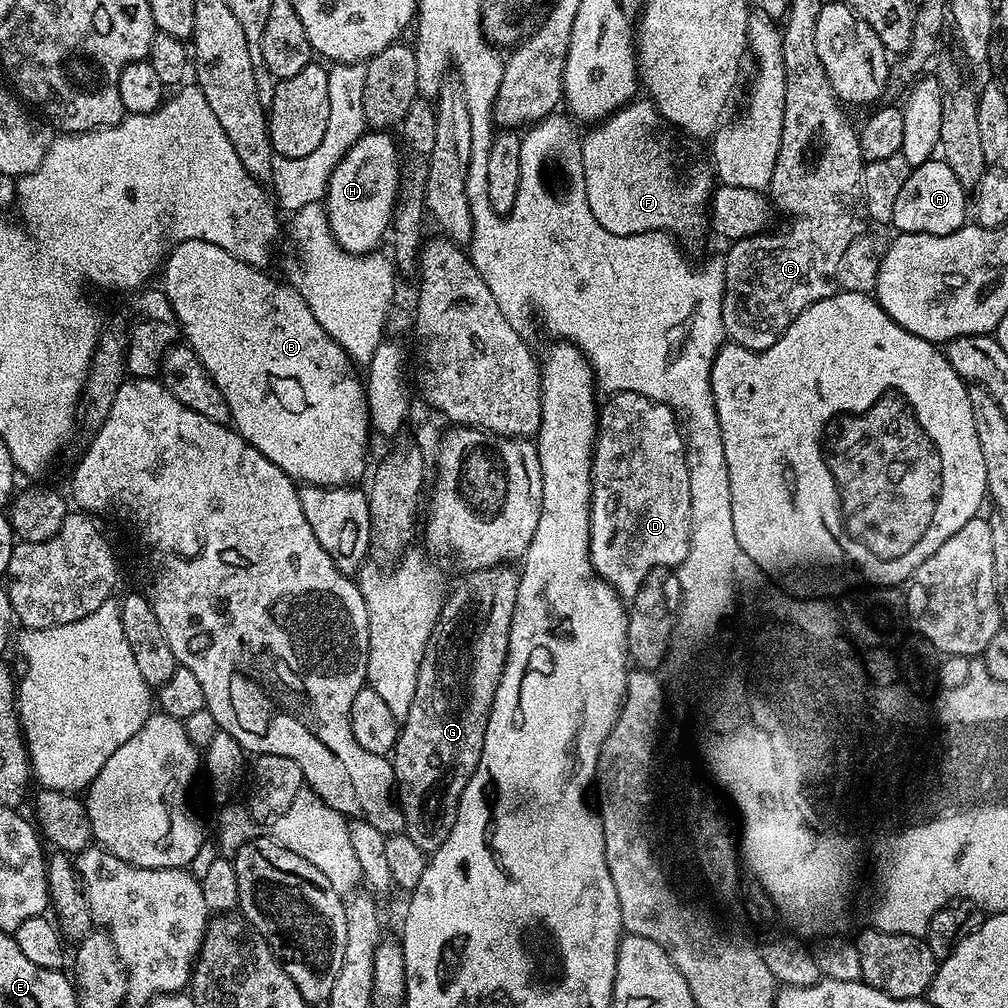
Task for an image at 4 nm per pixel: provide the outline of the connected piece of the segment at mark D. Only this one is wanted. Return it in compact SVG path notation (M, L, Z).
M614 392L611 393L607 397L608 400L603 401L602 407L598 412L598 431L596 433L596 442L592 450L592 508L590 509L590 550L588 553L590 554L590 558L592 559L592 569L600 575L603 580L605 580L610 587L612 587L616 593L620 595L621 600L625 602L631 602L634 598L634 594L638 594L638 586L644 581L646 578L646 574L650 572L650 570L654 570L655 568L662 568L665 570L675 569L677 566L684 561L686 558L686 554L688 553L688 546L690 544L690 530L692 529L692 519L690 518L690 474L688 473L688 457L686 455L686 437L682 431L681 421L678 419L675 412L673 412L672 408L669 404L663 404L658 400L651 400L650 398L643 396L642 394L638 394L637 392Z

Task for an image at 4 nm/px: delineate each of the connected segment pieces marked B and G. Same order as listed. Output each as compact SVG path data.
M208 240L182 241L169 254L168 261L163 261L162 270L163 266L164 284L162 283L162 290L172 304L176 321L180 323L183 339L188 347L194 350L194 354L198 356L202 366L206 366L206 370L214 378L218 390L222 390L222 398L226 398L226 406L230 406L231 427L240 433L247 444L254 446L266 459L274 462L274 466L281 468L293 482L317 484L327 488L348 486L356 482L356 479L364 472L364 459L368 456L370 421L365 381L361 377L359 380L352 373L353 361L344 353L342 346L338 346L338 342L334 342L334 338L330 338L330 334L326 334L326 330L322 330L322 326L318 326L318 318L314 318L310 306L306 306L306 302L295 287L288 285L287 288L286 285L279 284L274 277L267 276L269 274L267 271L242 262L239 255L232 253L231 256L226 249L219 248L218 245L211 244Z
M512 566L480 568L477 572L464 574L464 577L462 577L453 588L450 588L450 591L445 595L444 605L440 611L438 622L433 626L430 638L426 642L424 657L418 666L418 686L414 690L414 702L410 702L410 714L406 714L406 718L399 725L396 747L393 748L390 753L392 769L396 775L396 790L394 795L402 810L402 818L404 819L403 835L408 836L410 842L414 842L414 846L418 846L418 850L422 850L425 854L438 851L442 846L442 842L446 842L446 838L450 834L450 830L456 821L458 806L462 798L462 790L466 790L466 782L470 782L470 778L478 766L478 758L482 754L482 742L486 734L486 722L490 718L494 694L498 690L498 682L502 678L502 670L504 669L506 658L508 657L510 622L514 616L514 602L518 596L519 581L520 573Z

